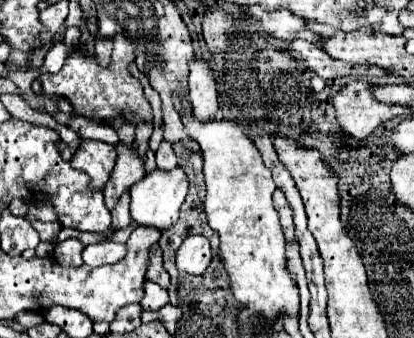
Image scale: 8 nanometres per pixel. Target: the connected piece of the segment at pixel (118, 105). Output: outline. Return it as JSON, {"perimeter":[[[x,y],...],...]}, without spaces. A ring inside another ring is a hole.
{"perimeter":[[[121,33],[115,35],[113,39],[115,39],[115,47],[113,47],[111,63],[107,67],[101,67],[95,61],[95,57],[85,55],[85,51],[81,47],[77,47],[67,55],[65,65],[61,67],[59,73],[41,73],[37,77],[37,81],[41,83],[41,89],[45,95],[49,95],[49,97],[57,95],[57,97],[69,99],[73,105],[73,111],[91,121],[111,123],[115,119],[123,119],[123,121],[131,123],[127,119],[127,115],[133,113],[143,123],[149,123],[153,119],[153,109],[151,109],[149,101],[145,99],[143,85],[129,73],[129,65],[135,61],[133,45]]]}

